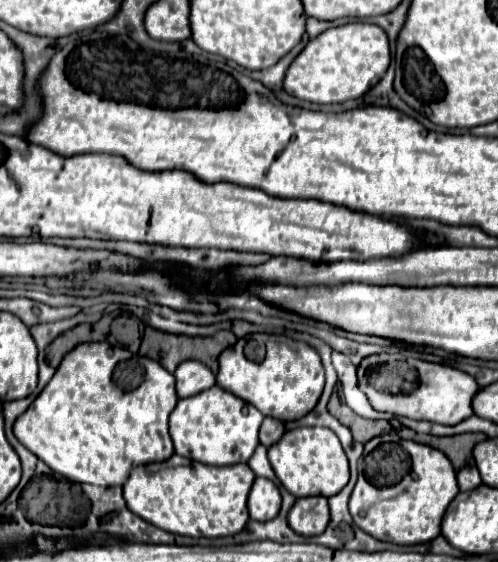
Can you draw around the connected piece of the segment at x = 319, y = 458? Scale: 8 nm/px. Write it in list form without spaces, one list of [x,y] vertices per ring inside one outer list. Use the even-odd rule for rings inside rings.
[[[294,428],[268,448],[268,460],[282,486],[296,498],[302,496],[332,496],[340,492],[350,478],[348,458],[340,440],[328,428]]]

